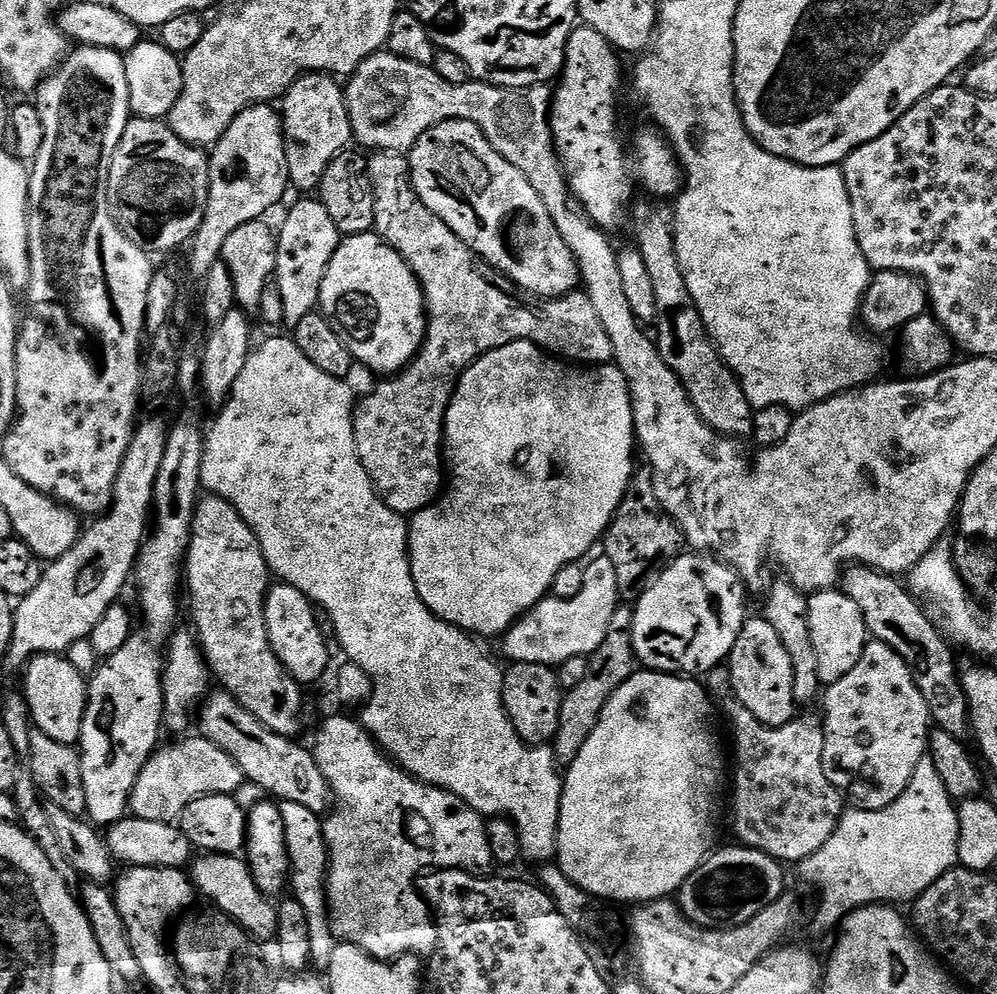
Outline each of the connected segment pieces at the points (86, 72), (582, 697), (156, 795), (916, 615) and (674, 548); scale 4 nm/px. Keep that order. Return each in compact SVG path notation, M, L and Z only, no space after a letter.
M80 44L61 60L59 68L55 72L49 72L45 76L40 87L34 93L34 103L40 115L40 125L44 131L44 137L40 143L40 149L36 159L31 161L28 174L28 253L30 254L30 278L26 295L32 304L57 304L60 308L68 311L68 316L76 324L89 328L100 339L100 356L72 356L72 352L60 341L56 332L24 332L19 333L16 341L16 406L19 409L18 419L13 423L8 435L3 437L2 455L22 478L30 486L34 486L39 492L52 496L59 500L67 508L71 508L77 514L83 514L88 518L96 518L108 511L112 504L112 487L118 478L118 472L122 462L128 453L128 447L132 442L138 427L136 415L140 412L142 403L141 388L144 385L144 365L142 353L146 348L146 322L147 294L150 291L151 278L154 273L152 266L153 257L145 249L130 239L124 231L116 225L116 218L112 214L112 201L108 199L108 183L110 182L110 166L114 162L114 150L118 150L118 142L122 142L122 134L126 130L129 119L132 116L130 106L130 85L126 83L126 66L121 53L109 48L99 48L90 44Z
M619 605L610 622L602 645L589 657L588 668L581 682L565 691L562 711L559 714L558 730L552 741L552 749L559 767L572 765L586 739L598 724L606 702L627 682L636 670L635 652L632 642L633 614L629 605Z
M193 734L189 740L166 744L157 747L148 757L138 782L134 782L132 797L128 800L131 815L146 818L146 822L170 824L179 821L182 810L198 798L214 794L230 796L239 793L240 787L245 787L244 771L236 765L234 758L203 736Z
M853 564L842 577L843 591L854 602L858 602L858 610L862 610L862 618L868 627L871 639L880 640L886 646L893 648L900 657L912 668L912 677L922 690L922 698L926 698L926 706L930 710L936 728L945 728L955 736L963 737L970 724L968 714L968 699L964 687L960 685L961 673L956 672L956 656L950 645L944 641L945 633L936 629L936 624L924 613L925 605L907 587L899 584L895 575L879 572L877 568L868 568L864 564Z
M637 471L628 483L626 494L602 541L603 555L614 562L614 575L618 578L618 590L624 602L639 600L640 595L667 570L669 564L686 552L682 530L662 502L658 502L658 494L654 494L651 471L643 471Z

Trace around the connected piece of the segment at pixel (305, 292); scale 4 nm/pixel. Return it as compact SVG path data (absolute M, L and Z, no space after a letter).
M300 198L285 214L280 228L278 224L274 286L278 294L282 294L284 324L289 329L295 330L306 314L317 311L322 294L322 278L326 278L330 258L334 258L341 239L338 226L334 226L334 218L330 218L319 198Z

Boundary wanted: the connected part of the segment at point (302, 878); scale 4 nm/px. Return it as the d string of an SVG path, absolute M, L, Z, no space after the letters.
M282 802L279 807L284 824L285 846L287 846L289 867L292 869L290 874L290 888L294 890L292 896L302 906L302 910L305 911L306 922L309 923L313 967L318 970L326 970L330 960L333 958L333 952L338 942L335 932L332 930L331 917L328 914L328 847L325 844L323 819L319 813L307 809L306 806L302 806L298 802Z

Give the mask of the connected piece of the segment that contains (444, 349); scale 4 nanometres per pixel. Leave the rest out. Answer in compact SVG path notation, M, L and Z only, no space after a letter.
M373 151L368 156L368 173L374 186L375 233L388 243L410 266L424 291L424 307L428 313L428 329L420 347L420 353L401 372L389 375L369 396L360 396L354 413L354 438L358 446L358 458L370 474L377 494L390 506L390 510L408 518L427 508L441 495L446 480L444 447L444 419L446 410L456 392L462 374L478 358L490 350L498 350L510 342L528 340L545 352L581 366L613 363L614 346L610 346L610 334L594 310L588 293L583 290L567 296L541 298L525 292L513 280L509 280L497 268L491 268L480 255L442 218L438 218L418 198L412 189L412 165L403 152Z

